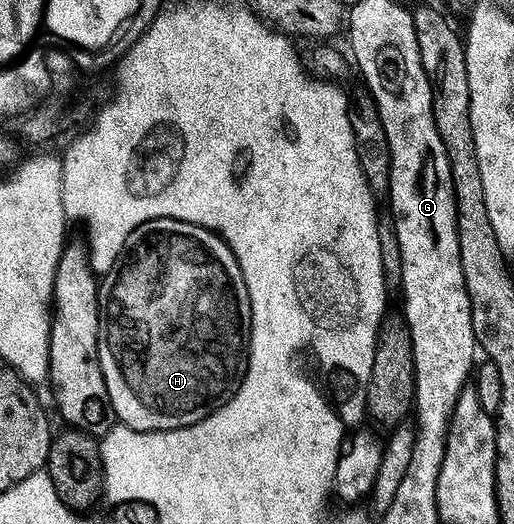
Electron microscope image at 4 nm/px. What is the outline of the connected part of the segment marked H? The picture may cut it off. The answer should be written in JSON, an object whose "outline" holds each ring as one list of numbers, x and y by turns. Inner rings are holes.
{"outline":[[152,218,150,222,145,222,142,226,135,228,137,233,137,242,133,248,129,248,127,252,121,252,114,262,115,272,113,273,113,284,109,290,100,290,100,292,107,292,99,296,99,332,97,333,97,343,99,344,99,364,103,368,103,380,107,384,107,396,109,397,109,404,112,413,115,415,116,421,122,426,130,426,132,430,174,430,175,428,183,428,195,424,199,420,203,420,209,415,209,411,218,410,225,401,237,391,237,387,241,385,243,376,249,367,249,337,251,336,251,304,247,296,247,284,243,280,243,272,239,268,239,264,235,260,235,256,231,252,231,248,224,240,212,230,196,226,190,222,184,222,178,218]]}

